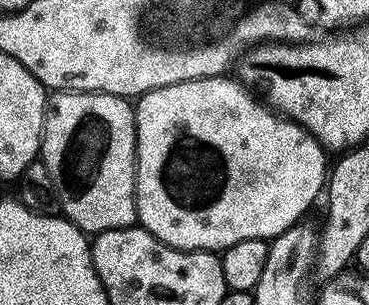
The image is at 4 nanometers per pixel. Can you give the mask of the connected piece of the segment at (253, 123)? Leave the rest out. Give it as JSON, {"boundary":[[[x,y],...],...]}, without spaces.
{"boundary":[[[231,77],[165,85],[138,96],[134,104],[137,219],[149,234],[178,251],[223,253],[238,242],[276,239],[306,216],[328,178],[328,152],[302,123],[276,113],[227,78]]]}

